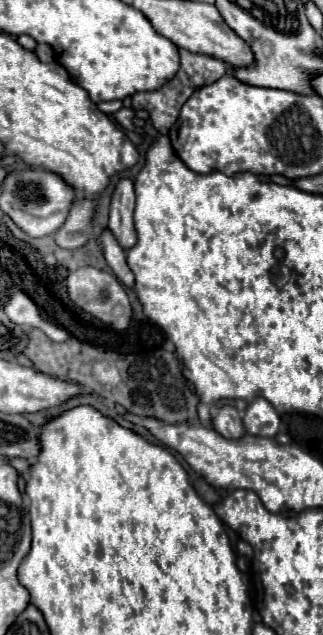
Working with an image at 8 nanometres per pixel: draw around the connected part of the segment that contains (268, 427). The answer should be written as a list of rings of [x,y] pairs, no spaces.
[[[256,398],[246,408],[244,428],[248,434],[274,438],[278,434],[278,428],[280,428],[280,418],[268,400]]]

